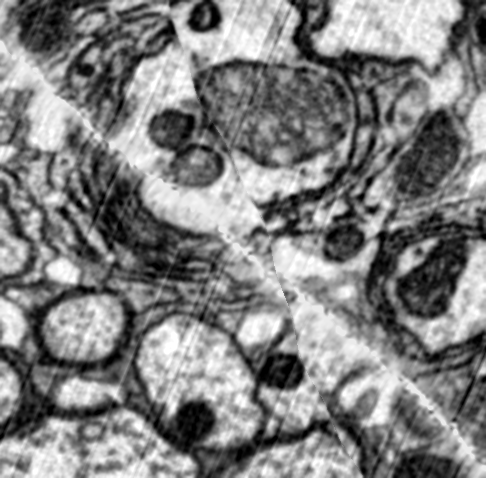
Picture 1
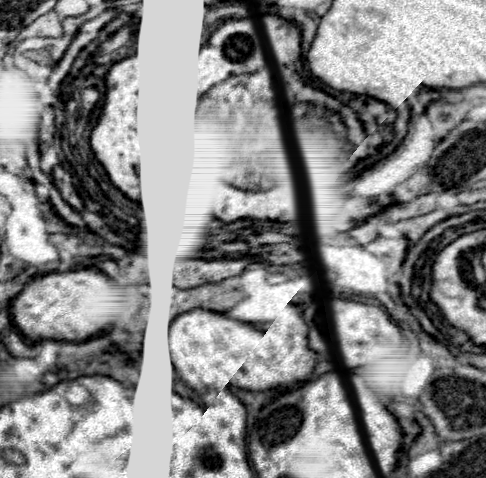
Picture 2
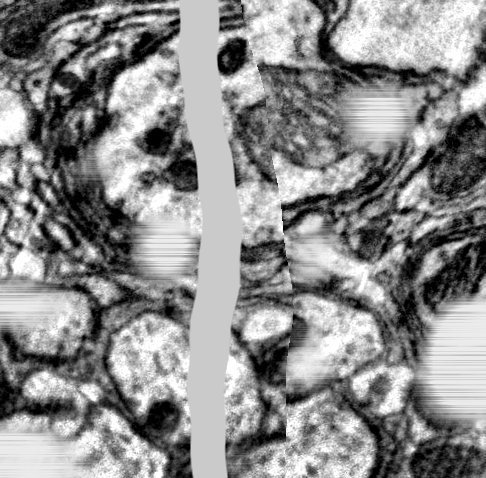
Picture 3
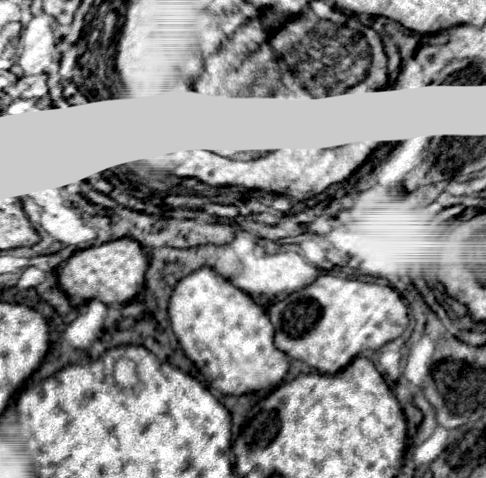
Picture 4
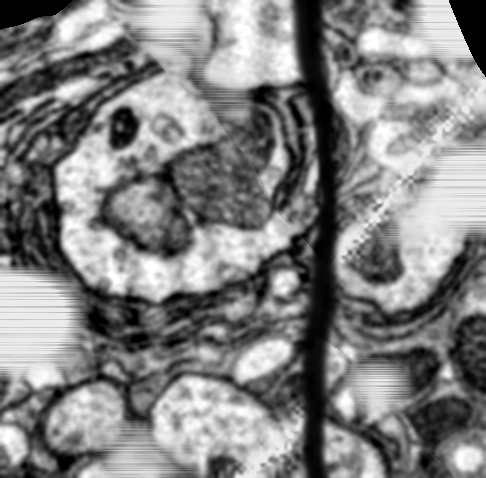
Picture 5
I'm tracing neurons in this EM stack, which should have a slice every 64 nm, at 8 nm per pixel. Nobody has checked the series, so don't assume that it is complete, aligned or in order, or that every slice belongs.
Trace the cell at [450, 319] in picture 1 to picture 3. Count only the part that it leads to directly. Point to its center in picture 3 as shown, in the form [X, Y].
[468, 292]

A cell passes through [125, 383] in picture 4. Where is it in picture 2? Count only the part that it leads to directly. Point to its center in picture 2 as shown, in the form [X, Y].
[78, 395]

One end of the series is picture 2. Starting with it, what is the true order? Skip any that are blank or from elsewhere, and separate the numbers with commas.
2, 4, 5, 3, 1

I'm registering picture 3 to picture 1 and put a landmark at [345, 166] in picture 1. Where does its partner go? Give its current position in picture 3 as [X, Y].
[381, 169]

